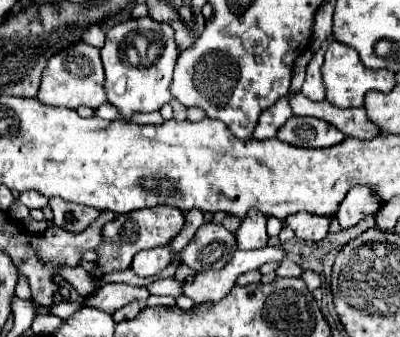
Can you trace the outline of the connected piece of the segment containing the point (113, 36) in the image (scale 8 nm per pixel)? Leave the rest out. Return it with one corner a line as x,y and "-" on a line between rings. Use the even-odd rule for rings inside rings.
128,19
124,23
114,25
106,33
106,43
102,47
102,63
104,63
104,91
108,103
114,105
124,119
130,119
136,113
158,111
164,103
172,99
170,85
172,73
178,59
178,49
174,43
172,27
168,23
156,23
152,19
-
136,41
146,41
144,47
136,45

